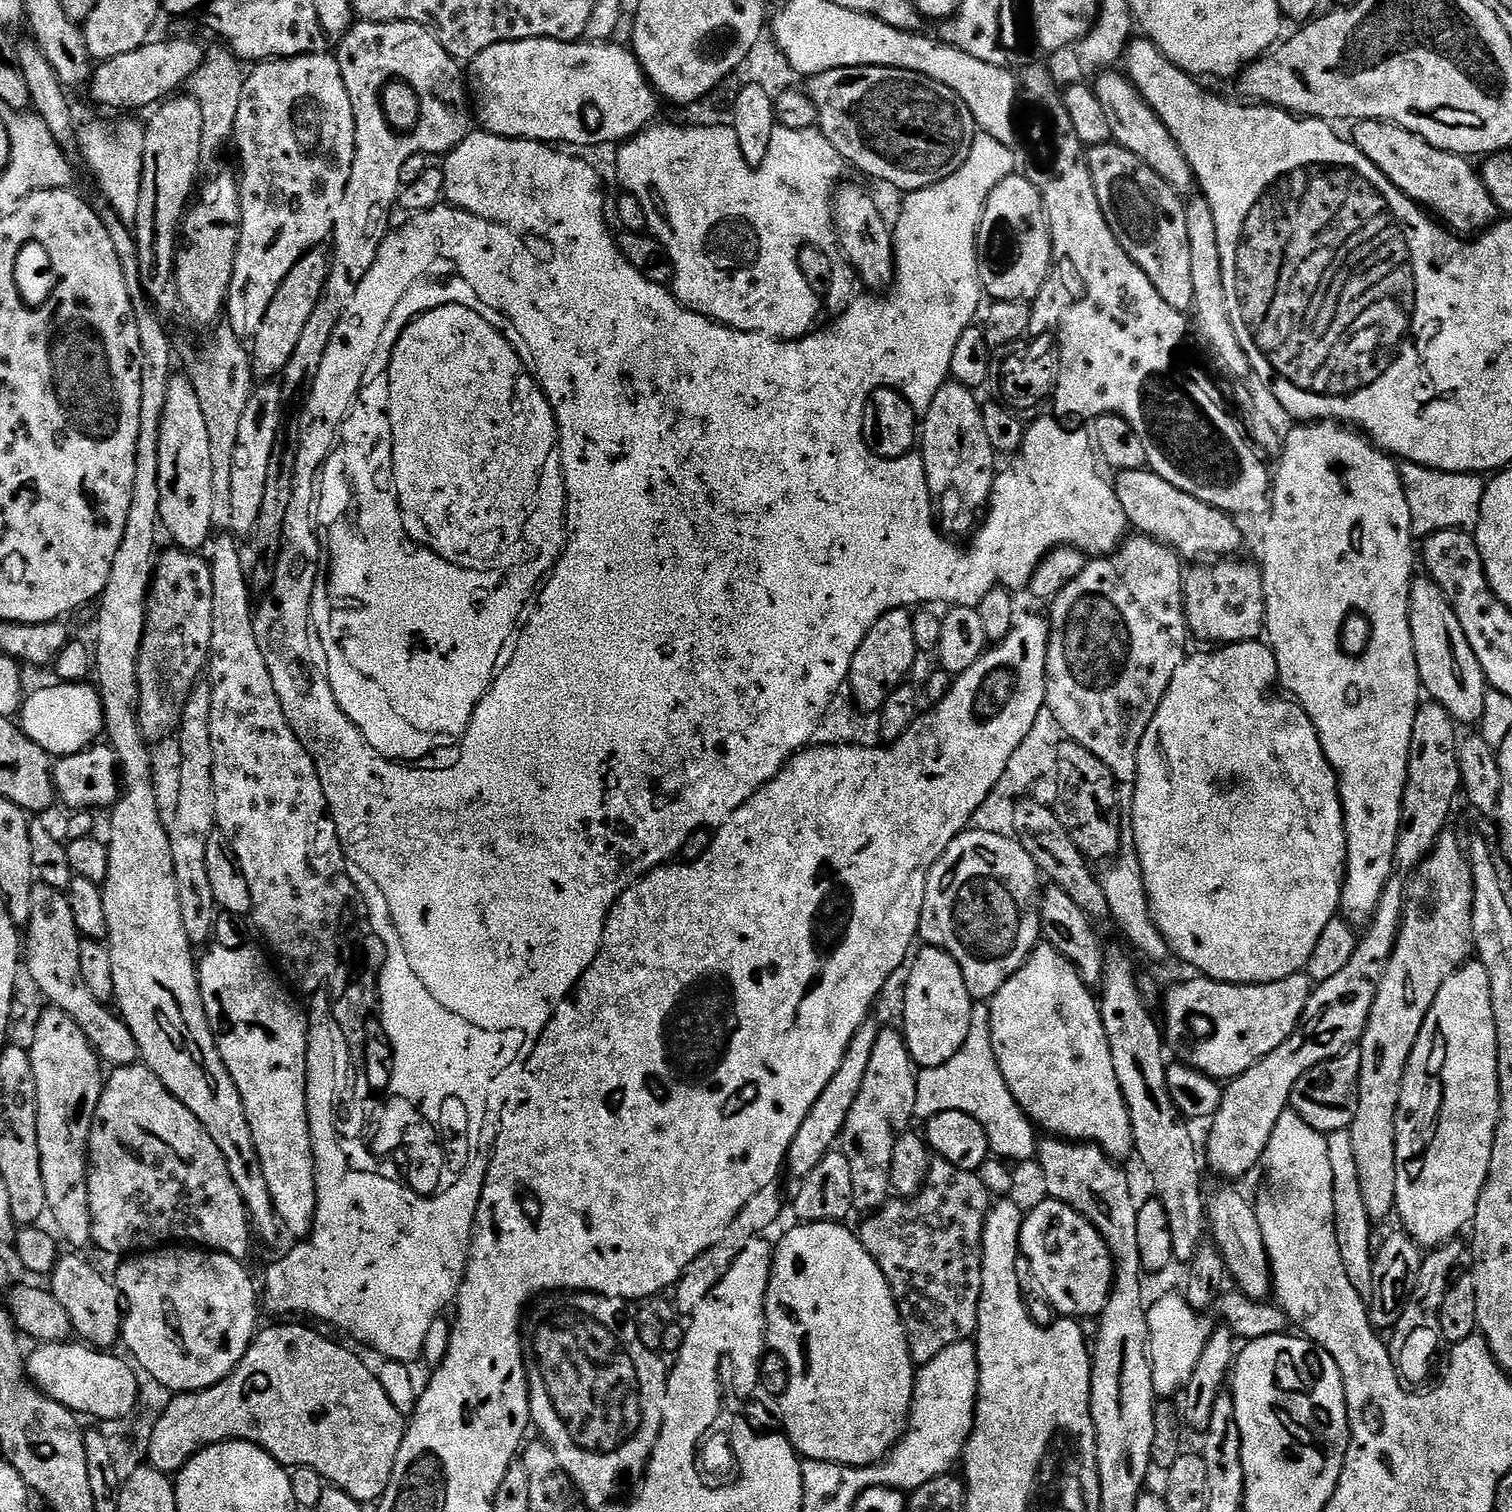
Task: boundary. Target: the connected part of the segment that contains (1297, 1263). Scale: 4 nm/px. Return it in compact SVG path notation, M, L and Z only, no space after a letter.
M1286 1111L1278 1118L1274 1134L1264 1151L1262 1169L1272 1185L1254 1200L1258 1226L1262 1230L1264 1254L1272 1267L1271 1295L1279 1305L1283 1300L1356 1300L1360 1297L1342 1266L1338 1251L1338 1234L1334 1226L1334 1170L1330 1166L1330 1150L1325 1133L1314 1130L1297 1112Z

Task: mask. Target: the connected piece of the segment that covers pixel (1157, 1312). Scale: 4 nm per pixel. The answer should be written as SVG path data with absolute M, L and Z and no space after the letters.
M1183 1295L1164 1296L1161 1300L1151 1301L1148 1308L1148 1350L1152 1357L1152 1381L1157 1397L1172 1396L1179 1393L1190 1382L1194 1374L1194 1366L1198 1366L1198 1358L1202 1358L1202 1350L1208 1337L1212 1335L1213 1325L1208 1325L1204 1316L1199 1316L1197 1309L1189 1304Z

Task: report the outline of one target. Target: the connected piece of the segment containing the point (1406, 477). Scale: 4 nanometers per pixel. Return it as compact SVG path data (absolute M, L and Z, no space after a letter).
M1421 464L1399 465L1400 481L1410 506L1410 522L1417 537L1427 538L1442 530L1466 532L1475 529L1480 521L1482 498L1486 480L1483 475L1474 472L1443 472L1427 468Z

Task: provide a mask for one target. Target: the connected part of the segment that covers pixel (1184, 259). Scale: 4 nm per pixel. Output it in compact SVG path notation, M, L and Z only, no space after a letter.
M1109 142L1106 144L1094 144L1087 149L1088 165L1090 166L1090 174L1094 182L1094 194L1098 194L1098 206L1102 210L1102 214L1106 218L1106 222L1110 226L1110 230L1114 230L1114 238L1118 238L1118 242L1122 246L1122 250L1126 250L1126 254L1130 257L1138 267L1146 274L1146 278L1150 278L1150 282L1154 282L1154 290L1158 290L1158 294L1162 294L1162 299L1170 306L1174 306L1174 310L1187 313L1192 308L1192 299L1194 298L1194 278L1190 274L1190 225L1188 225L1188 216L1184 213L1184 204L1181 197L1166 182L1162 182L1162 178L1158 178L1158 174L1154 174L1150 170L1150 166L1146 166L1146 162L1142 162L1142 158L1138 158L1134 154L1130 154L1130 150L1126 150L1121 144Z

